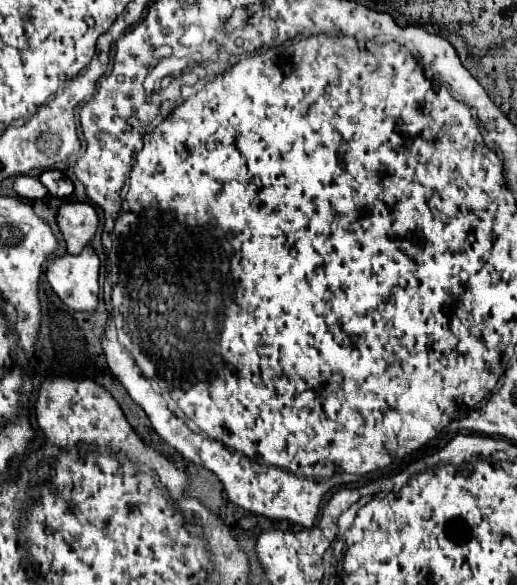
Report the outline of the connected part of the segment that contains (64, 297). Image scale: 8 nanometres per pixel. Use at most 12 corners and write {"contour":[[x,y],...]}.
{"contour":[[91,245],[47,265],[47,281],[75,311],[95,311],[99,259]]}

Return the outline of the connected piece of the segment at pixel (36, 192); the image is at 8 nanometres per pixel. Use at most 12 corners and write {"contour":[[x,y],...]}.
{"contour":[[19,175],[13,191],[25,199],[43,199],[47,189],[37,177]]}

